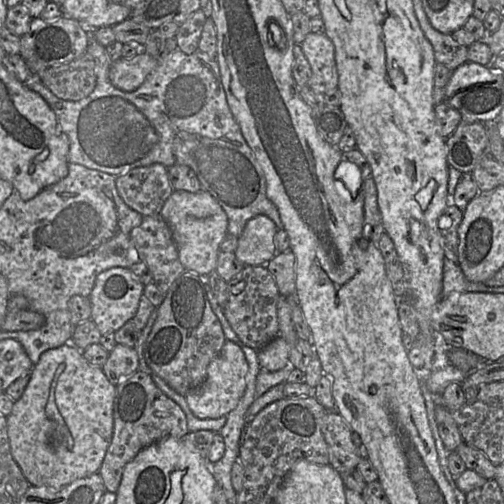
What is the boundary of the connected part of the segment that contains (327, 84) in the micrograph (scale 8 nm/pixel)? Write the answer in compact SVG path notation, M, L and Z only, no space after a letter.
M310 32L302 42L301 49L312 70L308 86L322 94L338 88L335 46L326 34Z

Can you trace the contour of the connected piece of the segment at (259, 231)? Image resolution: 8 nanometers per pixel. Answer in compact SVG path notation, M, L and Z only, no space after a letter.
M266 215L251 218L238 237L236 258L245 266L266 265L276 254L276 224Z

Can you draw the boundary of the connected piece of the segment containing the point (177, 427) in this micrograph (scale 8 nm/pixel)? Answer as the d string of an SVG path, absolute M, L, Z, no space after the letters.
M140 370L116 385L113 417L112 441L99 470L106 490L112 493L118 491L126 464L141 450L168 437L184 439L189 433L183 410L156 386L148 374Z

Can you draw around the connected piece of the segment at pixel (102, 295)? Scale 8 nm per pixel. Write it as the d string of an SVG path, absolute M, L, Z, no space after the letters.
M113 267L97 275L89 298L91 320L102 335L116 332L134 318L140 299L144 295L144 286L129 268Z

